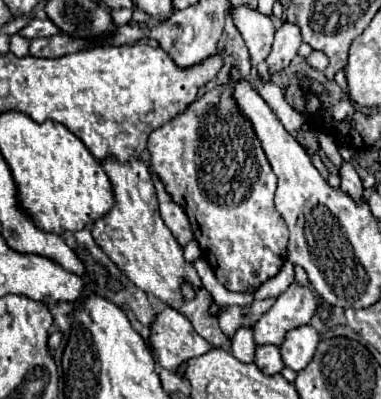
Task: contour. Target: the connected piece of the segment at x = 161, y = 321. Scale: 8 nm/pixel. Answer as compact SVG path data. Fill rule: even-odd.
M169 306L157 314L151 326L151 342L157 362L179 378L185 378L179 370L181 364L211 350L211 344L193 330L189 318Z

